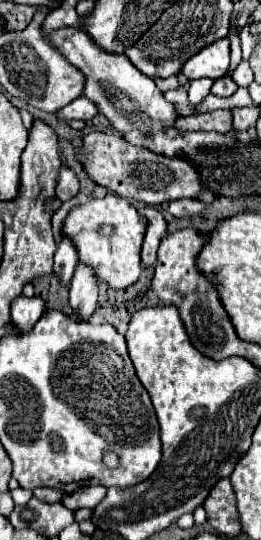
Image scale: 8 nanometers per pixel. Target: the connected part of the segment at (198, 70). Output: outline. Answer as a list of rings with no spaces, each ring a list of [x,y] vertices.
[[[223,38],[223,42],[213,42],[211,46],[207,46],[207,50],[199,50],[199,54],[195,54],[195,58],[189,58],[187,66],[183,66],[183,74],[189,80],[195,78],[221,78],[225,76],[227,68],[229,68],[229,38]]]

